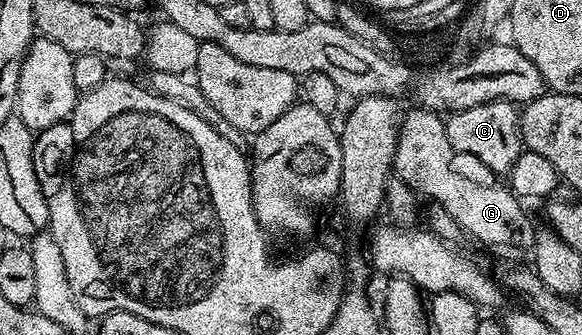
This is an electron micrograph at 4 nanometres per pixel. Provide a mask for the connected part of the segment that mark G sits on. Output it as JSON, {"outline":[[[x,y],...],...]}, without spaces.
{"outline":[[[416,106],[413,109],[413,112],[405,111],[400,121],[400,137],[392,163],[395,179],[414,193],[429,196],[429,201],[440,204],[442,210],[458,222],[465,237],[473,236],[488,248],[504,248],[514,243],[520,236],[516,229],[516,215],[522,204],[512,189],[504,182],[500,182],[497,188],[491,188],[459,172],[456,169],[458,156],[452,150],[444,120],[427,108]]]}

